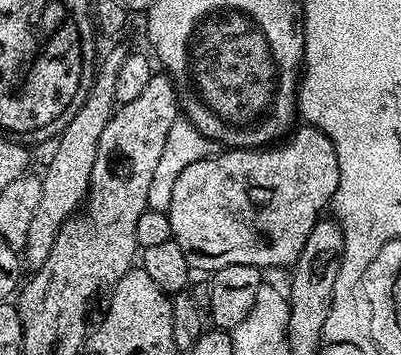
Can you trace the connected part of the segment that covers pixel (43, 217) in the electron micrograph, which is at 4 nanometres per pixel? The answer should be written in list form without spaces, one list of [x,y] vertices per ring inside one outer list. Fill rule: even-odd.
[[[113,47],[106,53],[105,60],[103,55],[96,68],[89,95],[83,100],[81,108],[73,114],[73,120],[67,125],[67,129],[63,129],[56,140],[55,157],[47,160],[49,168],[45,175],[40,176],[39,209],[35,209],[35,217],[31,220],[31,229],[23,248],[24,262],[28,266],[30,263],[30,268],[41,267],[43,261],[47,261],[51,245],[55,245],[55,237],[59,237],[59,229],[86,202],[91,169],[95,169],[95,157],[99,153],[99,137],[115,110],[115,80],[119,77],[119,69],[123,66],[126,54],[126,48]]]

